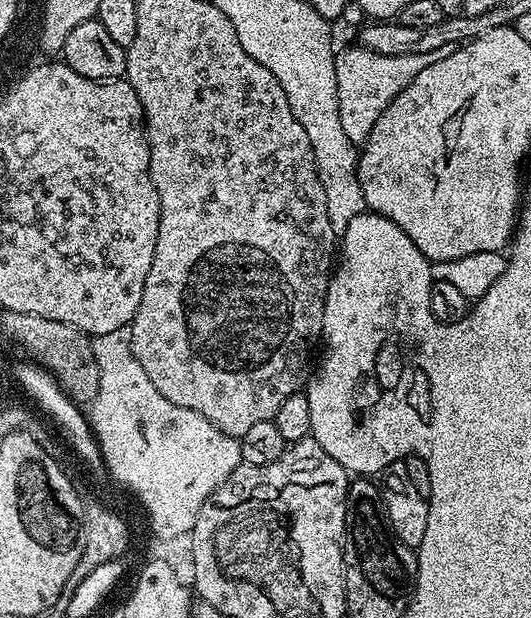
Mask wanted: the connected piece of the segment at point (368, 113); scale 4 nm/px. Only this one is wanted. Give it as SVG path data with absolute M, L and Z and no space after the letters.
M444 45L430 53L421 55L379 55L375 51L367 51L360 47L345 49L335 56L335 83L339 95L339 120L343 122L343 131L347 131L347 139L358 147L365 144L370 131L375 127L379 115L385 108L423 71L423 67L431 67L431 63L439 63L439 59L447 59L454 46Z

